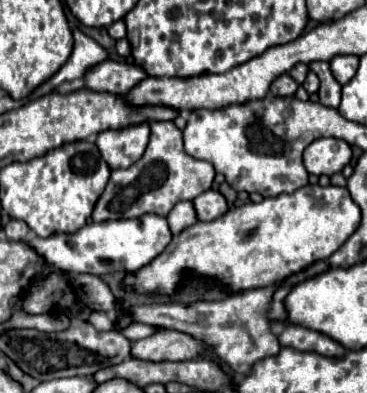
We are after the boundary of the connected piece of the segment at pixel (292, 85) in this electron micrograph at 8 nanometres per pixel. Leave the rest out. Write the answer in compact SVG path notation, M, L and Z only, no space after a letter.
M284 73L284 75L280 75L280 77L272 83L268 97L272 97L272 99L276 99L276 97L292 97L292 95L296 93L296 89L298 89L298 83L296 83L290 75Z

